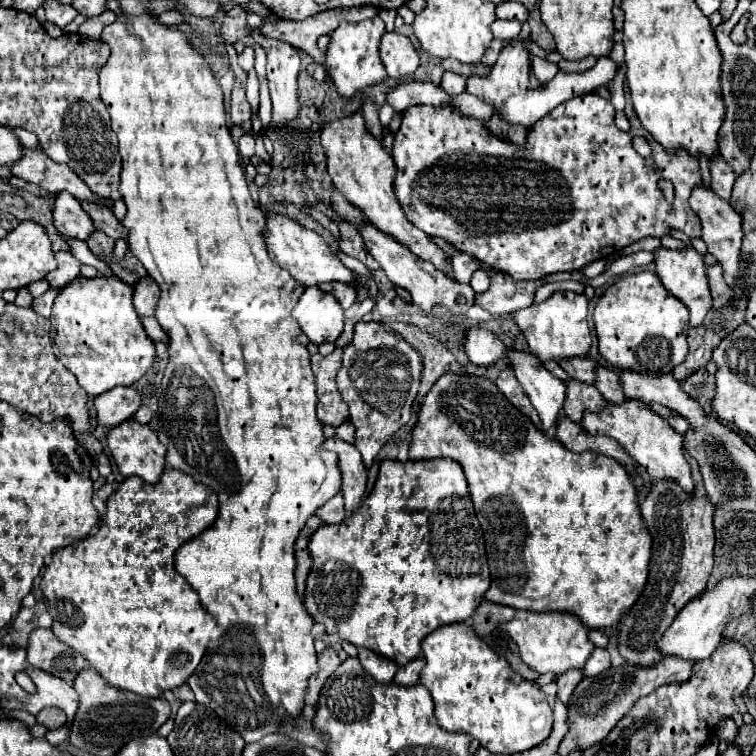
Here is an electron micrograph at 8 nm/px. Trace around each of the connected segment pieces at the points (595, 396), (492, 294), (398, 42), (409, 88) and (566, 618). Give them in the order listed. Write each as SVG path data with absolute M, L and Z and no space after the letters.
M571 379L567 383L567 399L565 399L563 411L569 419L573 419L575 423L581 423L585 411L597 413L597 411L607 407L607 401L605 399L601 401L601 397L603 395L599 395L599 391L593 385Z
M497 273L491 277L489 291L477 295L475 303L493 315L513 313L535 303L533 297L539 285L543 285L543 281L515 281L505 273Z
M401 33L383 35L381 43L381 61L389 73L389 77L399 79L415 73L417 69L417 51L409 37Z
M409 81L387 91L387 103L397 111L405 111L411 105L431 105L445 107L449 103L447 93L435 87L431 81Z
M517 611L515 619L501 625L503 631L511 635L511 639L519 647L519 655L525 665L529 665L535 673L553 673L563 675L569 669L583 669L587 657L595 649L589 641L589 629L571 613L531 613Z

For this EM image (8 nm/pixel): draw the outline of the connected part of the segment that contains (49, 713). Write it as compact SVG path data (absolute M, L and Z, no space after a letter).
M49 707L49 709L43 709L37 713L37 723L45 725L47 729L59 729L65 725L65 721L67 721L67 717L57 707Z

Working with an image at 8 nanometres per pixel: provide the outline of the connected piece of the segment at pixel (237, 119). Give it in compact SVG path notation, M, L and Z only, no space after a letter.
M235 83L233 87L233 93L231 93L231 121L233 123L245 123L249 121L249 115L251 115L251 107L249 107L249 101L245 97L245 87Z

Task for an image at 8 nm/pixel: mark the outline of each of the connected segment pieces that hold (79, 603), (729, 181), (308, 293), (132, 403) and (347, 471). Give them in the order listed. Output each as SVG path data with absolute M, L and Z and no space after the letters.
M167 467L159 485L147 485L139 477L129 477L107 499L107 513L99 531L53 553L39 585L47 599L47 609L53 615L51 629L63 643L83 655L113 687L143 697L161 697L163 691L183 685L199 665L209 645L213 617L203 609L189 581L177 573L175 553L183 543L213 525L217 509L215 491L193 481L183 471Z
M721 155L713 157L711 163L711 189L727 203L731 203L731 189L733 189L733 183L737 179L735 171L723 161Z
M307 287L297 307L293 309L295 321L315 345L335 343L343 331L343 313L345 311L339 301L319 287Z
M115 387L103 395L97 395L93 405L97 411L97 423L111 429L135 415L141 407L141 395L133 387Z
M331 437L323 441L323 449L335 451L339 457L339 469L341 469L341 493L345 497L345 509L351 513L359 507L363 495L365 495L365 483L367 483L367 469L361 461L359 451L351 445L341 441L339 437Z

